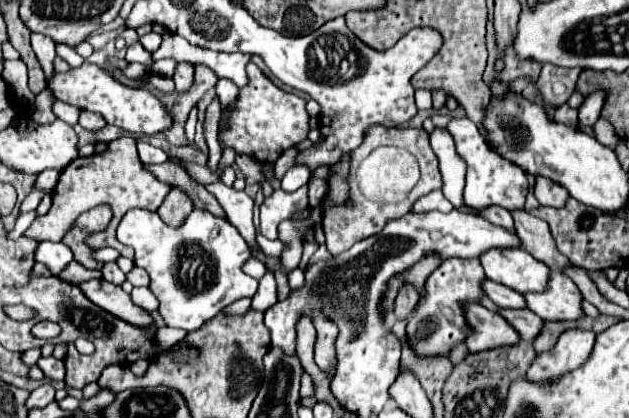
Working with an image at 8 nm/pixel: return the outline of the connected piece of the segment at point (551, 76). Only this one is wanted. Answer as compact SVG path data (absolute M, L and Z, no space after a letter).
M543 66L537 86L541 88L545 102L549 102L553 106L565 104L575 89L579 72L581 72L581 68Z

